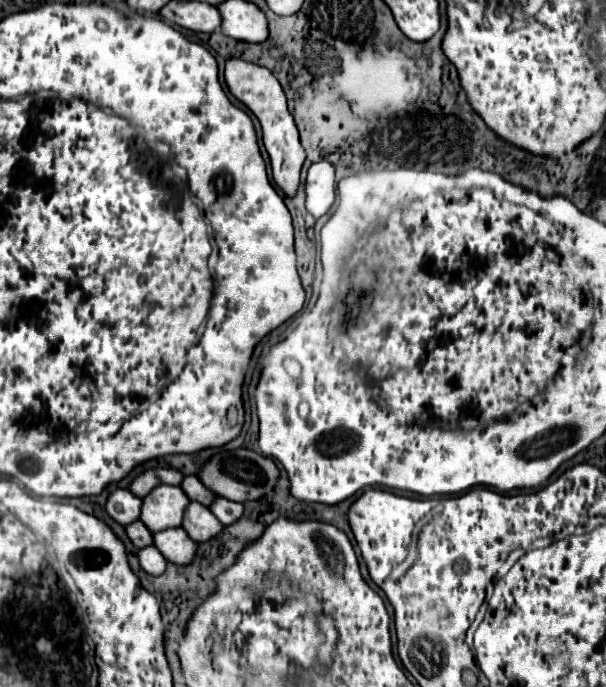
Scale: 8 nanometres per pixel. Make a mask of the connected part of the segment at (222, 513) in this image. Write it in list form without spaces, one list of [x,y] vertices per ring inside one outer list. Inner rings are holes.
[[[214,496],[212,504],[208,508],[222,524],[230,524],[230,520],[238,520],[238,516],[242,516],[242,504],[230,502],[222,496]]]

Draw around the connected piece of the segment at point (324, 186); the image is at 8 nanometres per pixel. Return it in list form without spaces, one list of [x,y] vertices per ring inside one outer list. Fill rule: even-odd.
[[[316,162],[308,168],[306,176],[306,210],[314,216],[320,218],[324,216],[330,206],[334,204],[336,190],[334,190],[334,166],[328,162]]]

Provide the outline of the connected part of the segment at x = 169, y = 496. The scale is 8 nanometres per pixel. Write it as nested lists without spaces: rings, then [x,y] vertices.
[[[160,484],[142,498],[140,520],[150,532],[160,532],[182,524],[182,512],[188,504],[188,496],[180,486]]]

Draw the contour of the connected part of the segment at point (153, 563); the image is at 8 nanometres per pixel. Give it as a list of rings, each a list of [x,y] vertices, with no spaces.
[[[146,546],[146,548],[138,550],[136,556],[138,556],[142,570],[146,570],[152,576],[160,576],[166,570],[166,558],[154,546]]]

